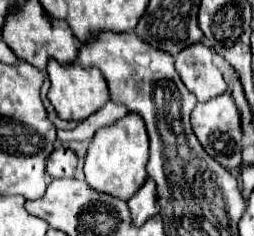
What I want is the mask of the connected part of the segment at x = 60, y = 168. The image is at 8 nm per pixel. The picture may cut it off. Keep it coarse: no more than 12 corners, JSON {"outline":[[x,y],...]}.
{"outline":[[55,148],[47,158],[51,178],[73,178],[77,156]]}

